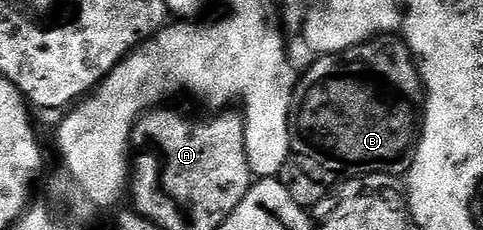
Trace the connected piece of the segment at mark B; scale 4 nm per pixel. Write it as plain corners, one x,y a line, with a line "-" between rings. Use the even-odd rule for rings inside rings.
377,36
372,39
371,42
364,42
360,46
354,46
349,50
343,50
340,54
325,54
323,56
317,57
315,59
316,63
309,68
308,71
303,71
302,77
296,83
296,89
292,95
292,108
294,111
294,146
299,154
306,156
306,164
311,164
311,166
324,166
326,169
331,171
333,175
344,174
343,176
359,176
365,172
383,172
386,174
391,174
393,176
400,176
407,171
408,167
411,166
414,156
416,155
416,143
418,141
418,123
422,118
422,83
420,80
420,71
416,68
416,63
413,59
411,50
408,49
407,45
399,37
396,36

